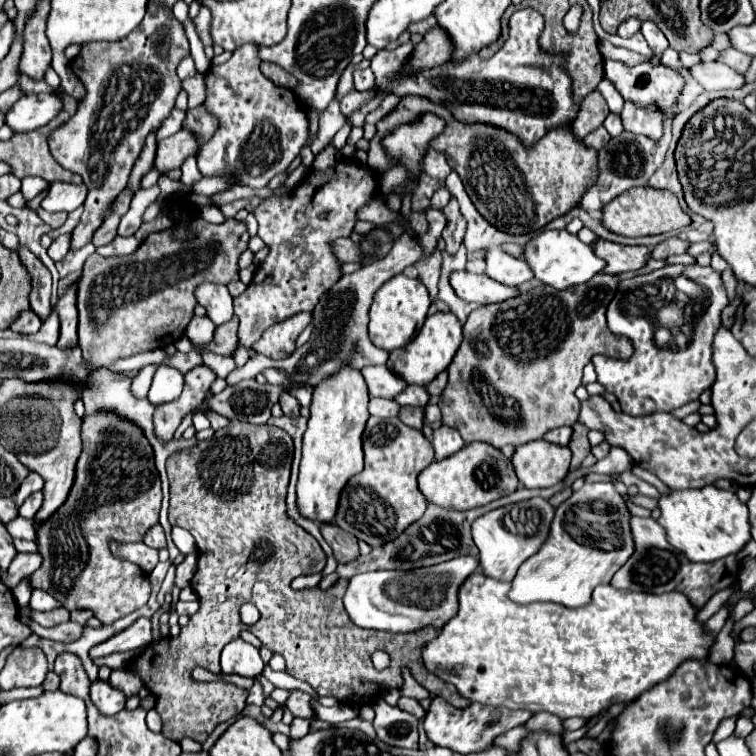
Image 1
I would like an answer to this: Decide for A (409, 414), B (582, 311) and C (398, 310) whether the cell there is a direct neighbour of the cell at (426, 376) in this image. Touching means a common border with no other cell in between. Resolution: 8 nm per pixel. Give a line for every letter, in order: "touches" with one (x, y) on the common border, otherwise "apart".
A: apart
B: touches (459, 347)
C: touches (411, 339)

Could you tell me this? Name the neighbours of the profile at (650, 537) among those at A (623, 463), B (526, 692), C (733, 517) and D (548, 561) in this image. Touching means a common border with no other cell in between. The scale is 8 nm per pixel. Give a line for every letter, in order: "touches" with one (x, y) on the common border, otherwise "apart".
A: apart
B: touches (657, 593)
C: touches (684, 552)
D: touches (631, 553)

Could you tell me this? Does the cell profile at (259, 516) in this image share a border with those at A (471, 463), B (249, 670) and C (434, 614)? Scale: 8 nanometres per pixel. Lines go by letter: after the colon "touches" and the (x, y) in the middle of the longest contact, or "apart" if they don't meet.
A: apart
B: touches (222, 650)
C: touches (385, 631)

